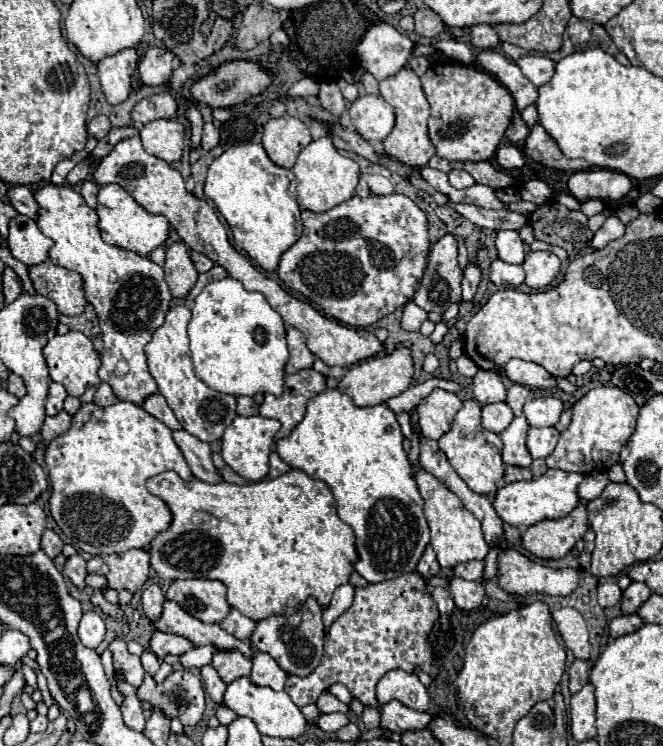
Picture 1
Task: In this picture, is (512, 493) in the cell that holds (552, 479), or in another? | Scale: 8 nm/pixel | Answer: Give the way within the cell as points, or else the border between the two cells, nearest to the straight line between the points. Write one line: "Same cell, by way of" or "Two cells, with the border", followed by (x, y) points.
Same cell, by way of (532, 487)

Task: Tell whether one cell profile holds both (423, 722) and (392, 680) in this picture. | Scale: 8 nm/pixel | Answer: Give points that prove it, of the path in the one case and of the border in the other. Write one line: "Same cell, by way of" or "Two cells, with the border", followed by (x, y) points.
Two cells, with the border (380, 705), (388, 704), (391, 700), (398, 700), (401, 704), (417, 710), (417, 712), (429, 712)

